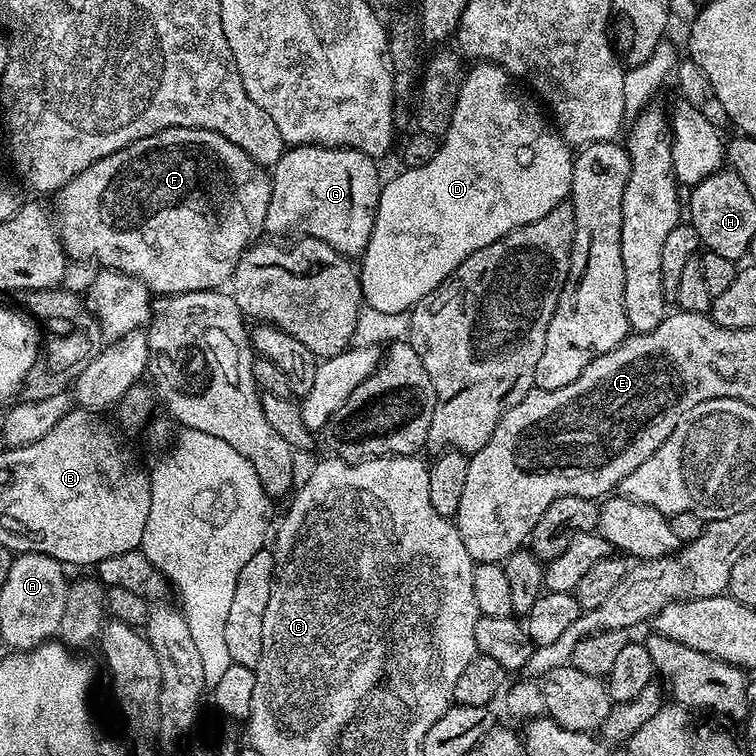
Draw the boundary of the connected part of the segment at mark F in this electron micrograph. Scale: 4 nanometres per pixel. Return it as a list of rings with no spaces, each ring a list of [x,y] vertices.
[[[167,128],[161,132],[151,132],[146,138],[86,166],[86,170],[82,170],[73,180],[61,186],[54,196],[56,208],[60,211],[58,214],[55,213],[54,223],[60,234],[60,244],[71,259],[95,262],[101,269],[112,269],[136,277],[157,297],[183,292],[211,292],[231,281],[232,272],[240,257],[257,243],[259,236],[256,235],[264,232],[271,189],[272,177],[269,169],[254,162],[254,158],[250,158],[250,154],[242,150],[242,146],[234,146],[230,138],[222,138],[222,134],[201,128]]]

